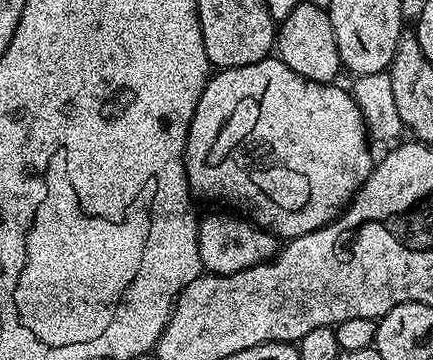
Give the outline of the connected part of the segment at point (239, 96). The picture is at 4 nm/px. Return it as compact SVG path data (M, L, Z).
M277 56L265 57L262 61L248 63L244 67L232 67L231 69L219 69L210 78L210 82L204 87L200 95L200 103L196 103L196 111L192 115L192 123L188 127L186 136L186 178L191 190L210 201L218 201L223 197L231 210L245 215L254 224L262 229L269 229L271 233L282 239L308 235L320 227L327 225L329 221L338 216L340 210L349 205L350 198L358 192L370 177L374 170L376 157L370 154L371 142L368 140L368 126L362 120L360 107L354 101L349 92L346 93L338 86L338 83L323 83L320 81L306 81L292 67L288 67Z

